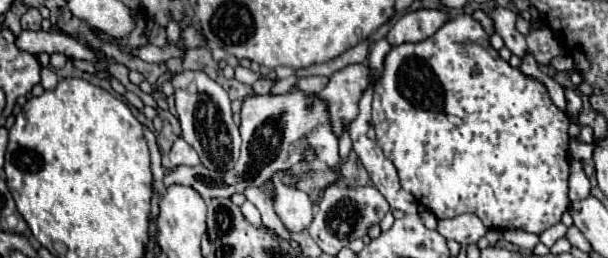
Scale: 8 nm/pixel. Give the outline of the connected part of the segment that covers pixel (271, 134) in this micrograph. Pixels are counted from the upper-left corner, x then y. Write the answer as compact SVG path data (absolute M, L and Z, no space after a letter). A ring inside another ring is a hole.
M292 89L282 95L250 93L242 101L240 117L242 117L242 125L240 125L242 149L240 149L240 161L232 169L232 173L214 173L206 169L204 165L176 167L172 169L170 175L164 177L164 185L166 187L174 183L190 185L204 199L230 197L232 193L242 193L250 185L262 187L266 181L272 179L274 173L290 169L290 174L298 177L296 187L306 191L316 203L318 195L338 179L338 175L332 170L338 169L338 163L340 163L338 137L332 133L332 125L328 117L328 103L320 99L318 95L310 95L300 89ZM306 147L310 147L316 159L320 159L312 162L311 166L315 166L315 169L312 169L306 161L302 161Z

